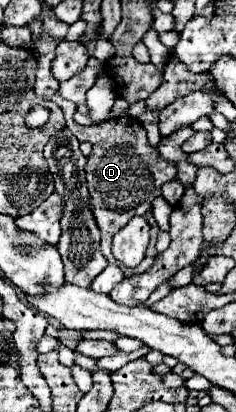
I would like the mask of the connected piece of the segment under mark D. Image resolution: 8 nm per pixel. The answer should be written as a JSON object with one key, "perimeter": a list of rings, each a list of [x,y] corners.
{"perimeter":[[[40,19],[30,21],[28,27],[32,31],[34,57],[36,57],[36,63],[38,63],[36,87],[34,87],[36,95],[60,105],[62,111],[64,111],[64,117],[66,117],[66,127],[78,137],[78,141],[88,141],[92,145],[92,153],[88,155],[88,161],[86,161],[86,167],[84,167],[86,181],[88,181],[88,193],[90,193],[90,209],[92,209],[94,221],[96,221],[100,235],[102,235],[102,253],[106,255],[106,259],[110,263],[116,263],[116,259],[112,257],[112,251],[110,251],[112,237],[134,215],[144,217],[152,227],[152,235],[154,237],[158,235],[160,229],[158,229],[156,221],[152,219],[152,201],[160,195],[160,187],[164,183],[176,179],[176,167],[156,153],[156,149],[146,141],[144,127],[134,117],[128,117],[128,115],[114,117],[110,121],[104,121],[100,125],[90,125],[90,127],[78,125],[72,119],[72,115],[76,113],[76,105],[58,95],[60,83],[50,73],[50,63],[54,59],[54,51],[56,51],[58,41],[54,37],[42,33],[42,21]]]}

